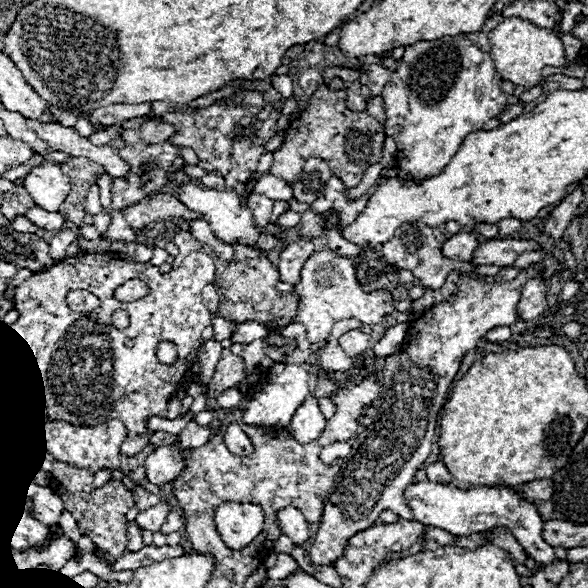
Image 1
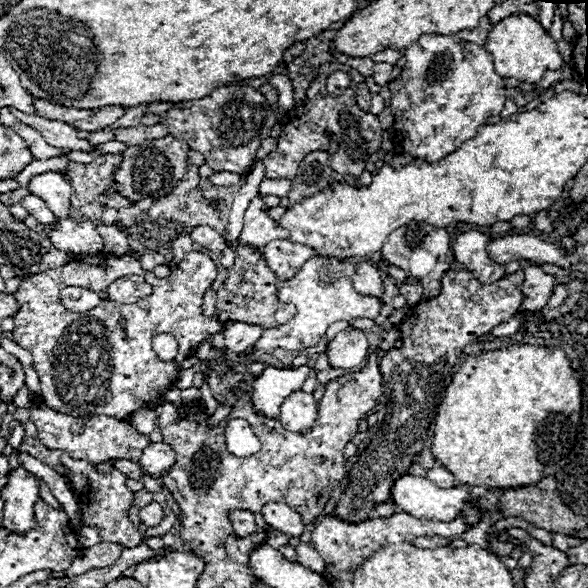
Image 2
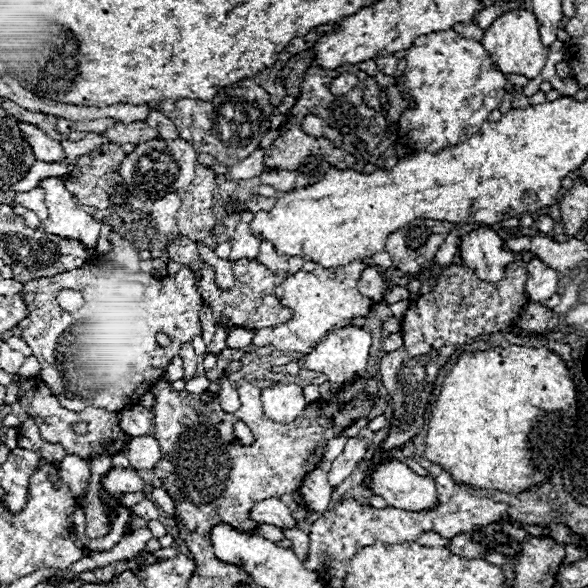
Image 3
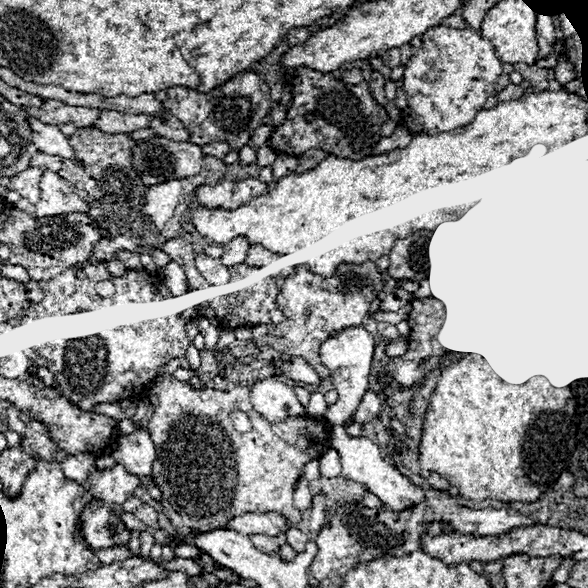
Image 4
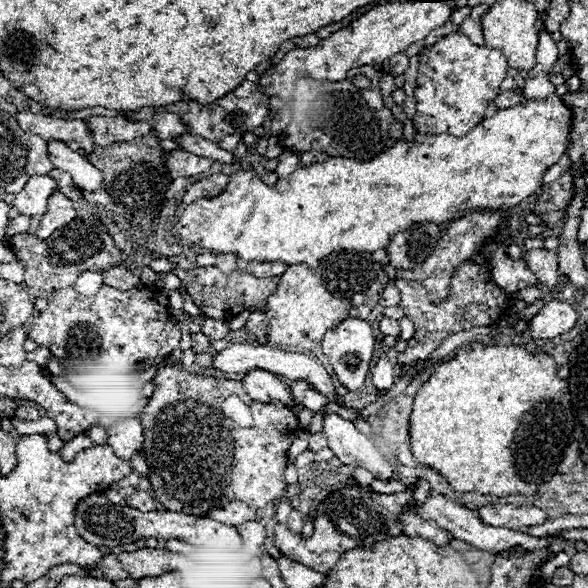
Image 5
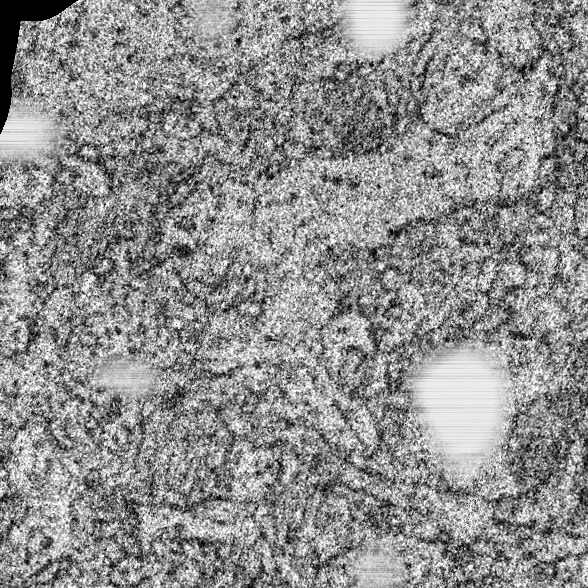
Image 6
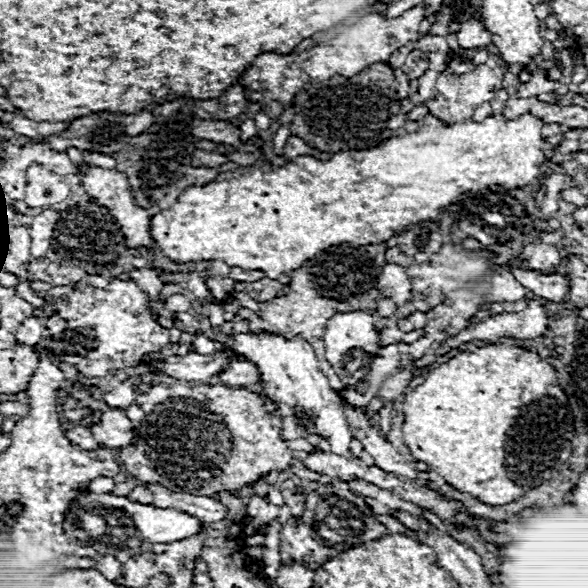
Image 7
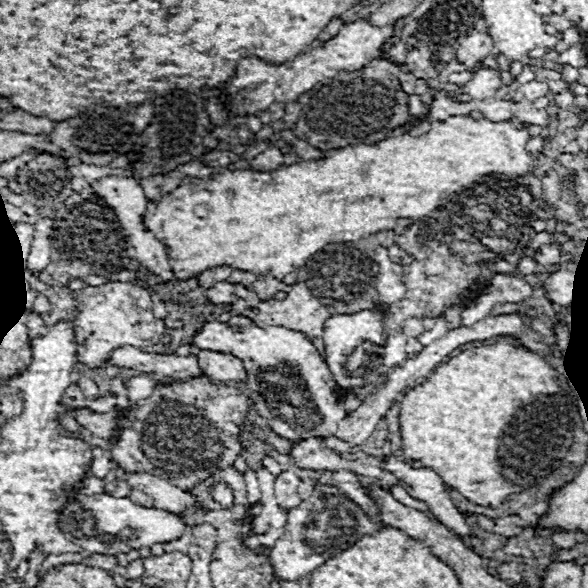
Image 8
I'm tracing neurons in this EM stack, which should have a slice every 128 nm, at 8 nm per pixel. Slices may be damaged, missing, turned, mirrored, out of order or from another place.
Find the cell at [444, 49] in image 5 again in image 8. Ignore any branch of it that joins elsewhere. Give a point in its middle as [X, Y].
[484, 83]

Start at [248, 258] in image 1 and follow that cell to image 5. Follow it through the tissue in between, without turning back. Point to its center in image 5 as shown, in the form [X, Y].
[244, 290]

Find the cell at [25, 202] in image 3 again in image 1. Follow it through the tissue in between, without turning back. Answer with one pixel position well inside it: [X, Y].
[47, 221]

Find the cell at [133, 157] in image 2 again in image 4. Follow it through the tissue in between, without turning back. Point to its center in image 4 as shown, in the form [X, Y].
[154, 159]

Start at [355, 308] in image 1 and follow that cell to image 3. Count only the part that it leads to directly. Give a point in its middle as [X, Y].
[321, 297]

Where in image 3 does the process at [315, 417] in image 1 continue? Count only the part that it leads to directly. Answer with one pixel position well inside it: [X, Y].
[283, 404]

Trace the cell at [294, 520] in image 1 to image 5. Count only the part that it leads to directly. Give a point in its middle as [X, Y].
[233, 513]

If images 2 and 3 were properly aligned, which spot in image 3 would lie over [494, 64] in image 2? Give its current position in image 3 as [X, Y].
[494, 64]

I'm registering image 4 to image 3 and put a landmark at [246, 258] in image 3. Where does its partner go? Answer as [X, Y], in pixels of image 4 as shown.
[245, 255]

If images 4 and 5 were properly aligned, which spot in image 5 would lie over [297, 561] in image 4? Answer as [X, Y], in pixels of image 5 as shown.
[293, 549]

